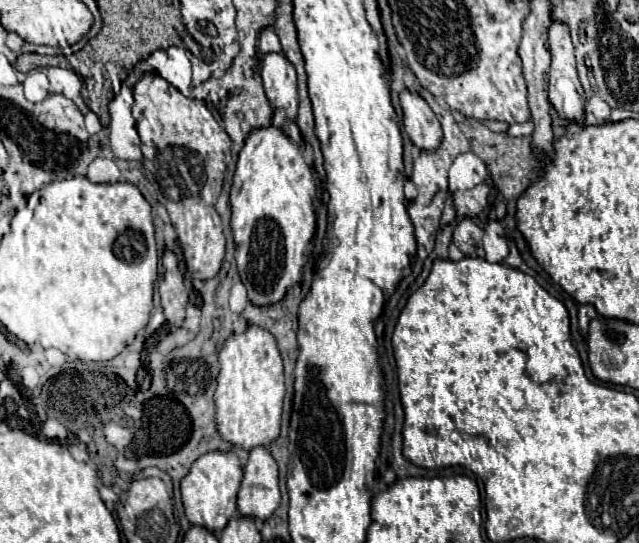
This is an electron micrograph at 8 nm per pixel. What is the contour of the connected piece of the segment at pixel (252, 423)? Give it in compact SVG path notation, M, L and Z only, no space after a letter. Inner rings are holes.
M248 324L244 332L230 334L218 352L220 374L216 378L216 424L218 432L246 450L266 446L280 434L280 414L284 400L284 372L278 344L266 328Z

